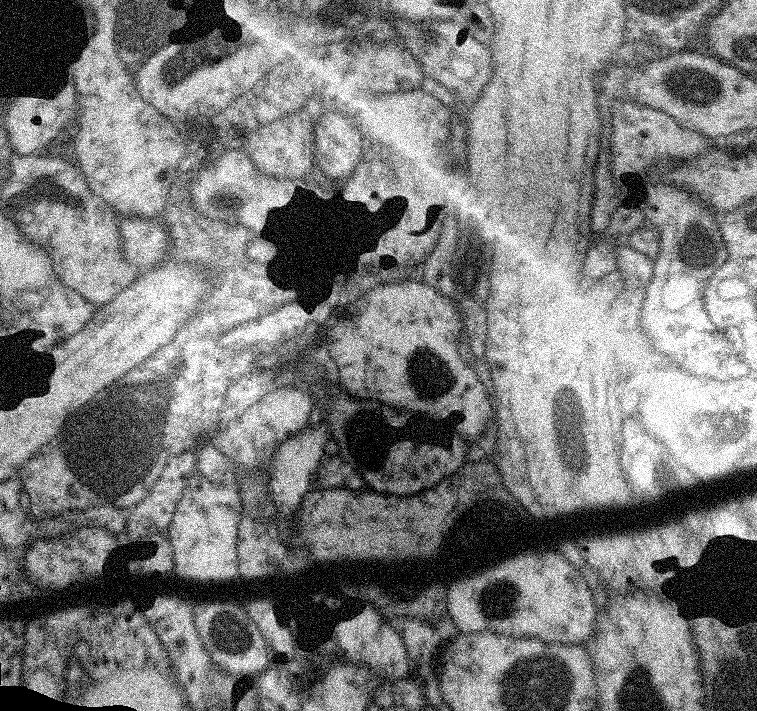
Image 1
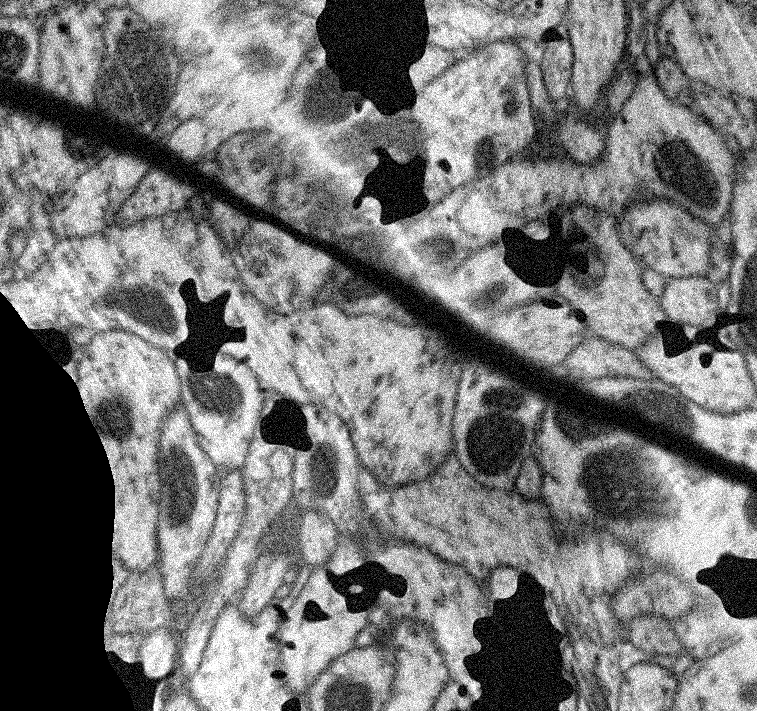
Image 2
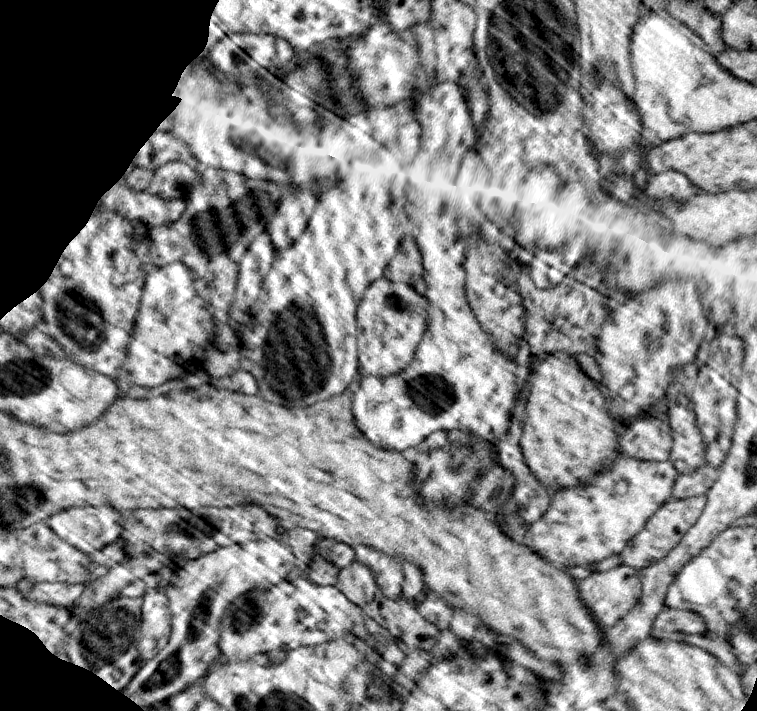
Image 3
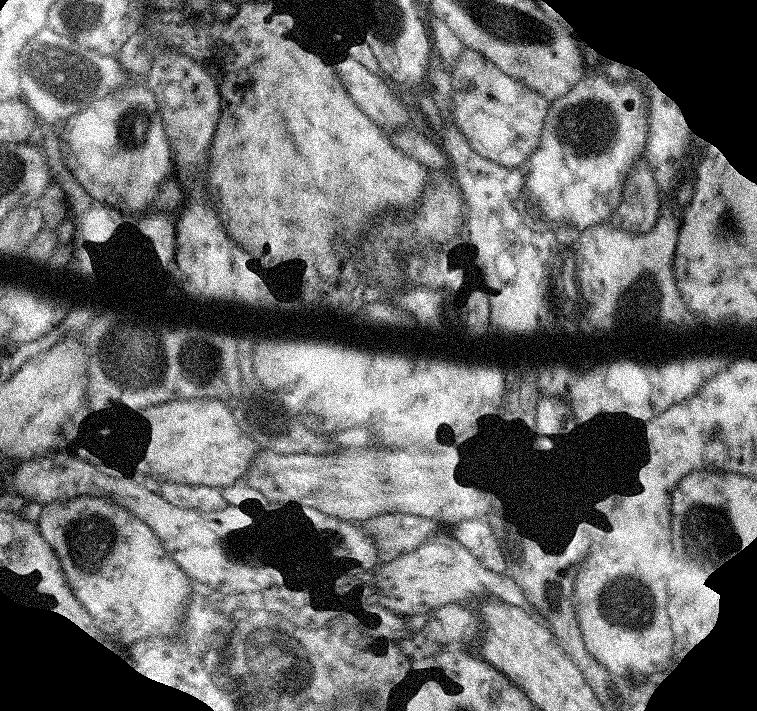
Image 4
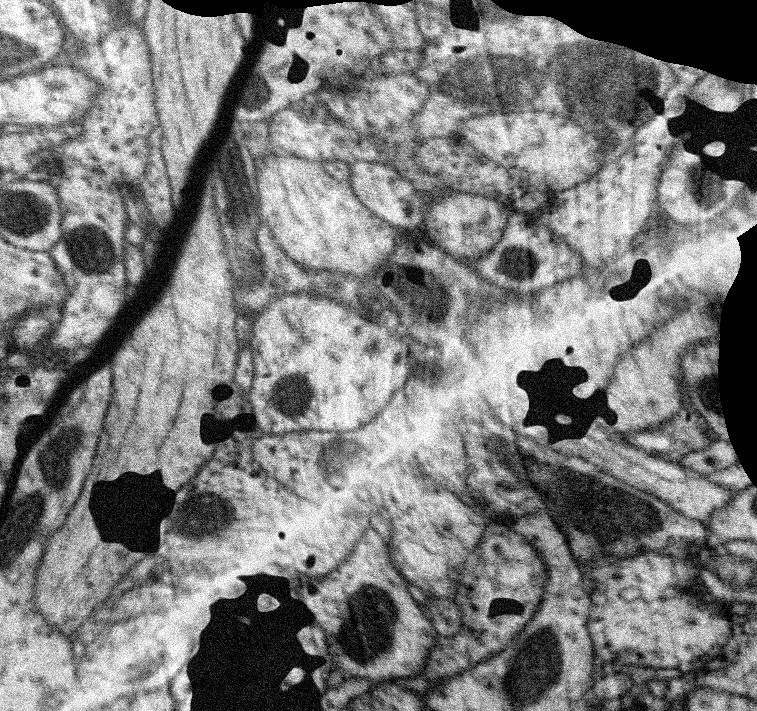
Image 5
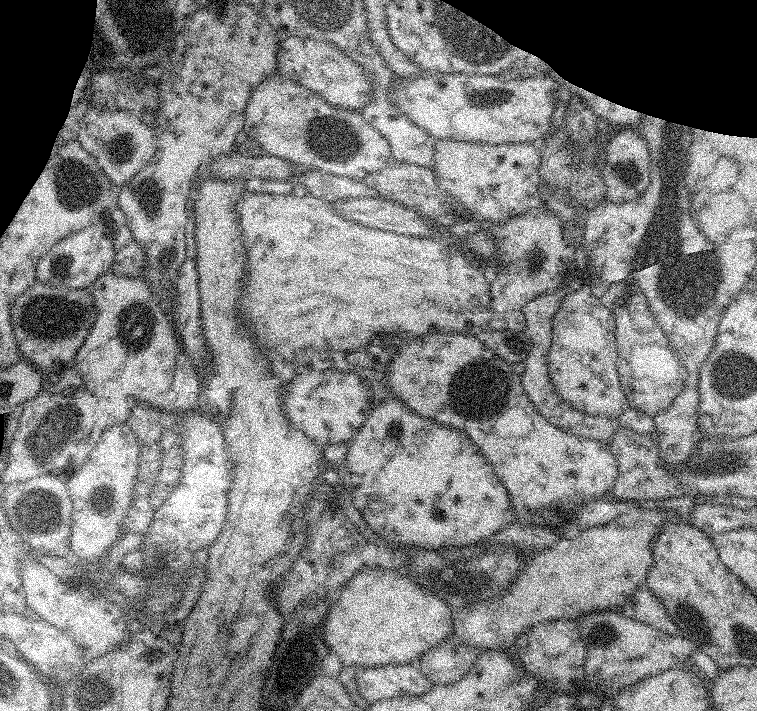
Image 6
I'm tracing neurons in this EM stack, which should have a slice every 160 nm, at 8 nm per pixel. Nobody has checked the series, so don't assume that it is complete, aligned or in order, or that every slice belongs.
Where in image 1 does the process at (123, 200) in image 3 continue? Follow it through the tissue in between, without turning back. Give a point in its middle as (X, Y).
(422, 640)

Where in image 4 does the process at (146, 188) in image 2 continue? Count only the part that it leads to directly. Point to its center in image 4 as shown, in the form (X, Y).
(640, 204)

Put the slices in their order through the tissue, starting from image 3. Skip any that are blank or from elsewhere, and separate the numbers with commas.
3, 1, 5, 6, 4, 2

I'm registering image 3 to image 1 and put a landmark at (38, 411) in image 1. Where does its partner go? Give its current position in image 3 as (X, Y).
(606, 19)

